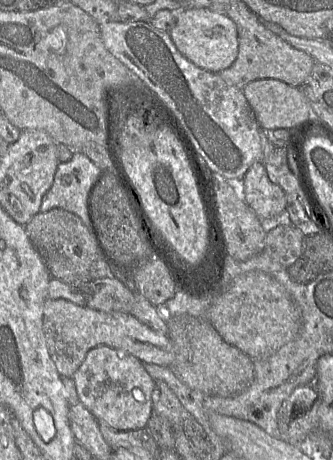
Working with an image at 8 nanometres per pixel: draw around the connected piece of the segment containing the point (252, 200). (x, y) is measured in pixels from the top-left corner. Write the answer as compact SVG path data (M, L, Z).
M254 162L243 177L244 200L263 222L267 232L268 226L291 224L286 210L286 197L282 188L273 183L267 174L263 162Z

